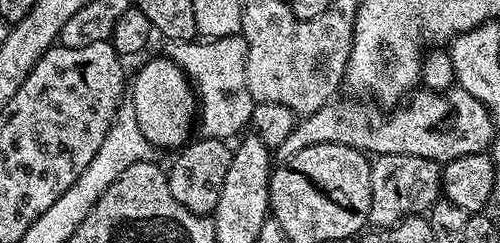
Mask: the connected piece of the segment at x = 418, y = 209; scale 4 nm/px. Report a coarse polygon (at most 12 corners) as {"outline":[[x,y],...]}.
{"outline":[[371,161],[375,227],[422,216],[440,198],[439,163]]}

